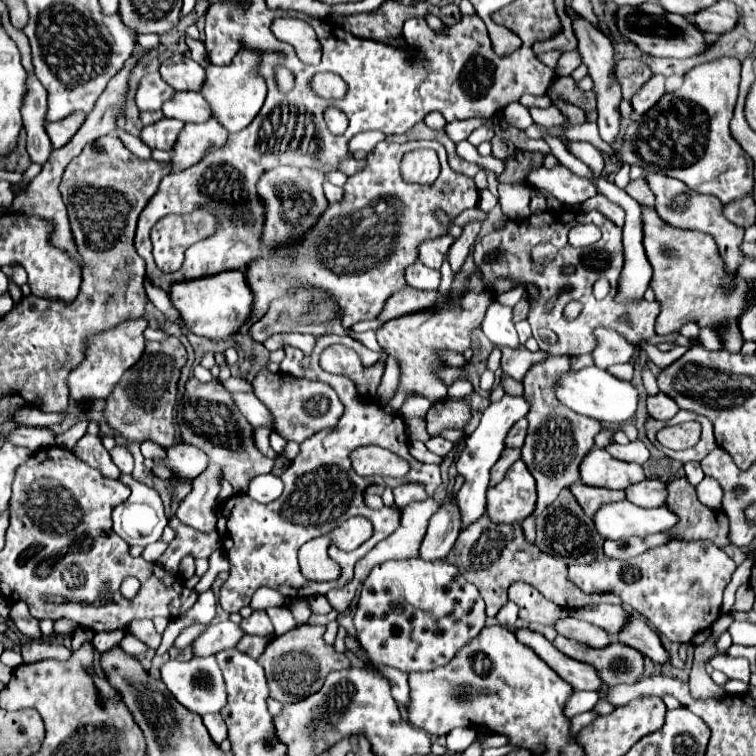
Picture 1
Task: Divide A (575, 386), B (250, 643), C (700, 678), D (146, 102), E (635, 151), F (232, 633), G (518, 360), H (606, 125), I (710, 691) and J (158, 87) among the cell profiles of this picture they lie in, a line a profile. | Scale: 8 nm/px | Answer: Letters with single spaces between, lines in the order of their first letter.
A
B
C I
D J
E
F
G
H

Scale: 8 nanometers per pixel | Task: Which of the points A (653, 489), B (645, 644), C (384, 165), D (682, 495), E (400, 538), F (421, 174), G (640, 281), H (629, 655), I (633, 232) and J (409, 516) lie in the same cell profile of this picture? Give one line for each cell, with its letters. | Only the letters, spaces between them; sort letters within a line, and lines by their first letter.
A
B
C
D
E J
F
G I
H

